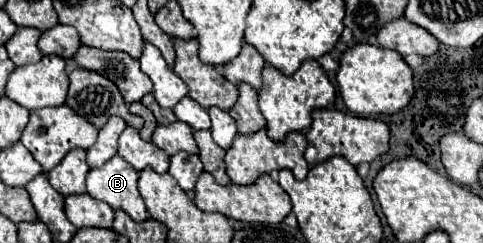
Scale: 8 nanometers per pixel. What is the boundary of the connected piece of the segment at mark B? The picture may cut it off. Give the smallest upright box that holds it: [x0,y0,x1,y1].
[86,156,148,220]

